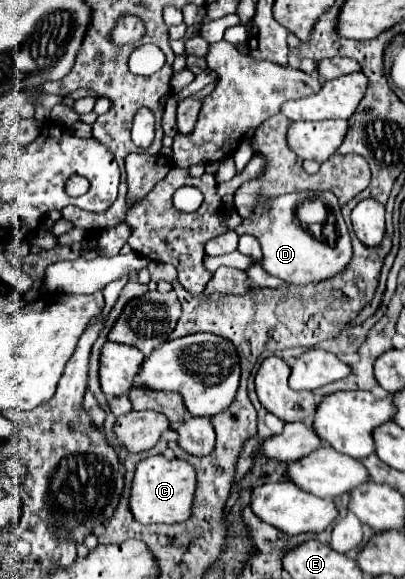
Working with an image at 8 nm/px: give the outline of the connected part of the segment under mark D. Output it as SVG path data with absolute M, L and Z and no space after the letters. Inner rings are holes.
M299 192L299 194L279 196L277 200L259 200L257 212L253 212L251 218L243 220L239 224L239 228L235 228L235 232L237 234L253 234L261 242L263 270L267 274L277 276L277 278L285 280L287 284L295 284L295 286L317 284L317 282L323 282L323 280L329 280L329 278L341 274L353 256L349 232L347 232L343 218L341 218L341 208L337 204L337 198L329 192ZM315 198L319 198L337 218L337 228L335 228L337 242L335 244L327 244L327 242L313 238L313 234L309 234L297 222L297 208L305 200L315 200Z

